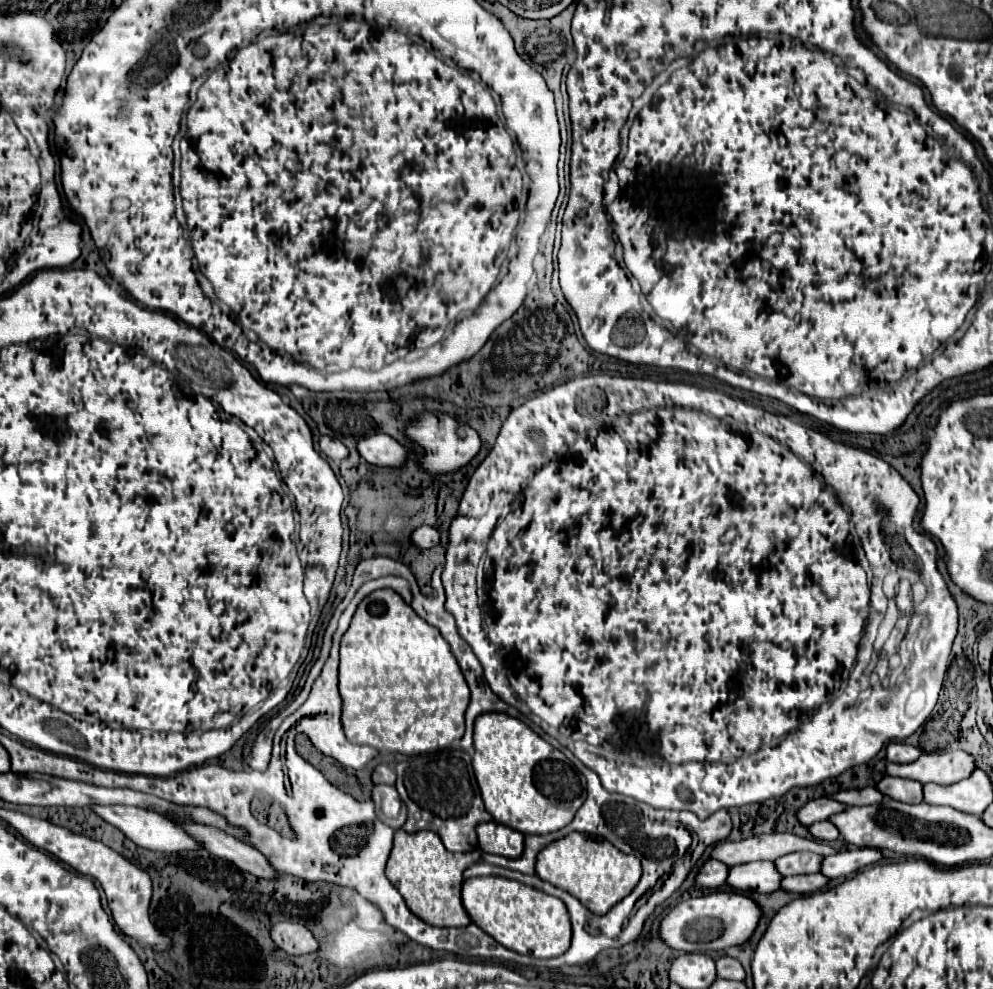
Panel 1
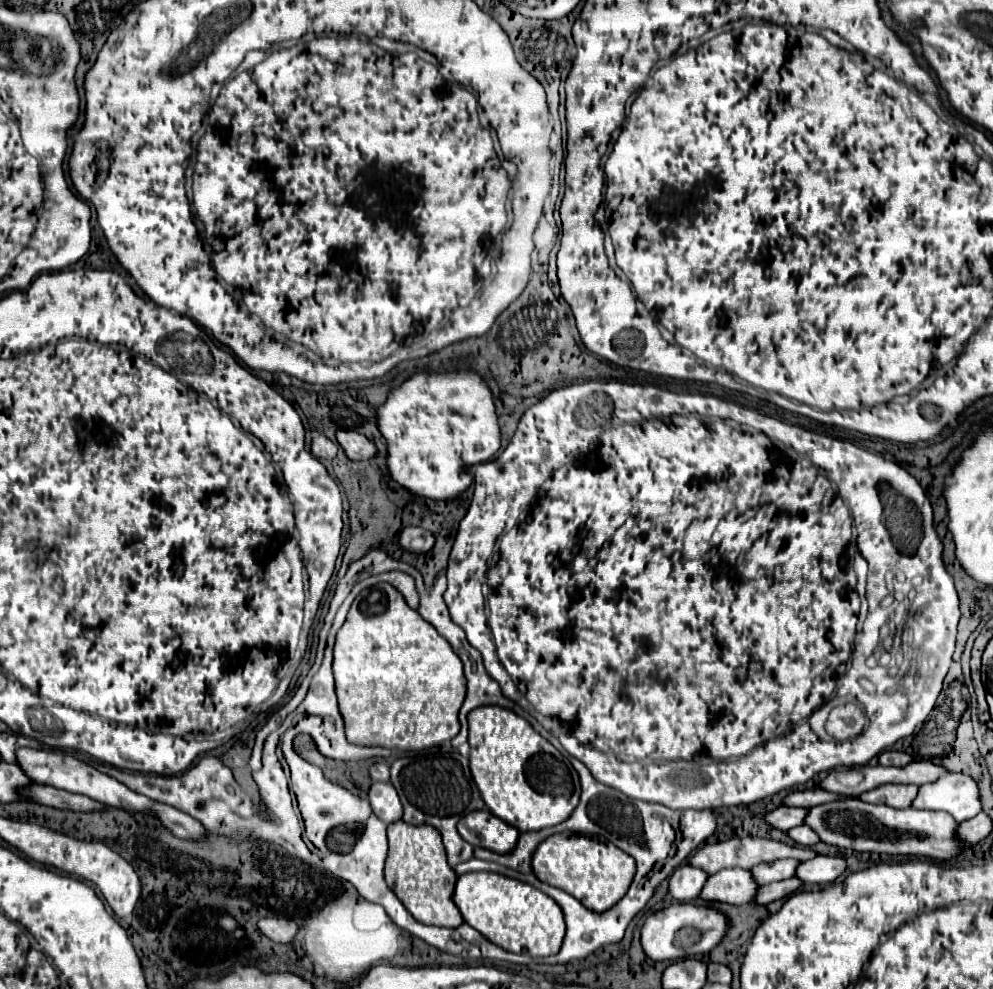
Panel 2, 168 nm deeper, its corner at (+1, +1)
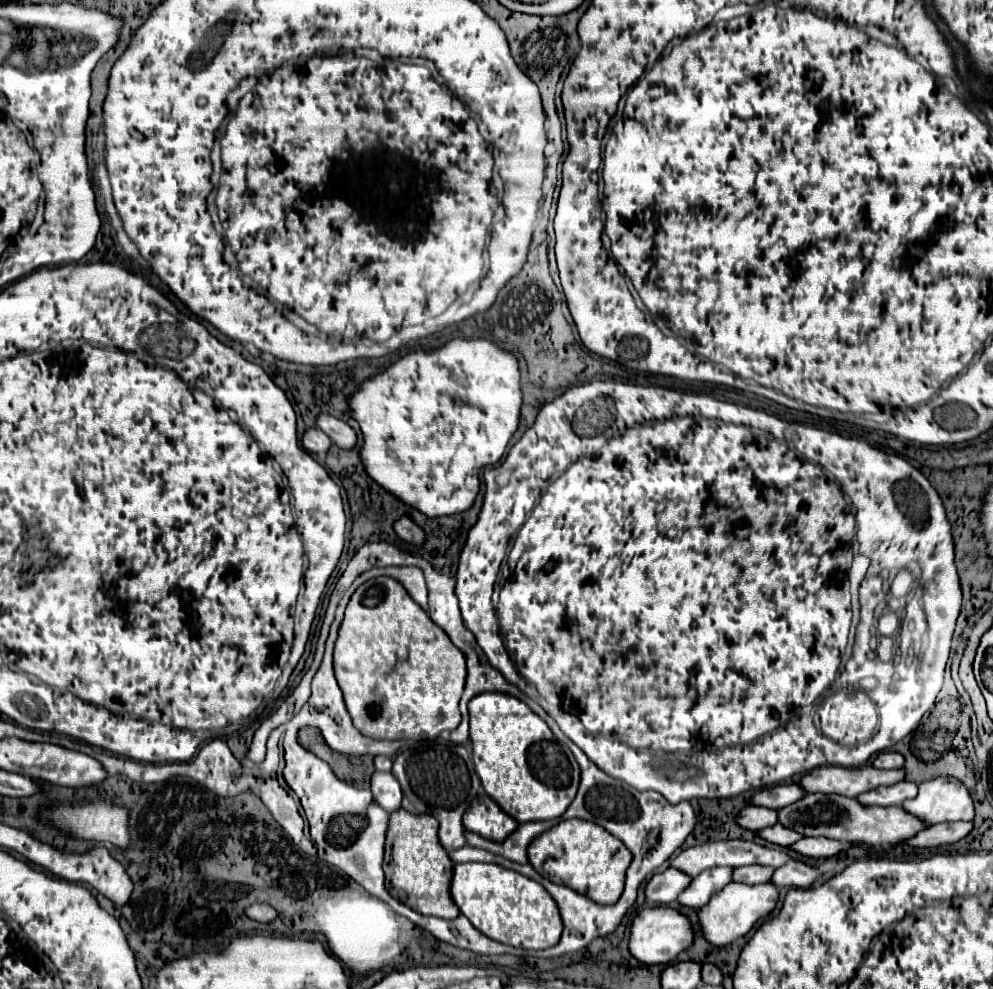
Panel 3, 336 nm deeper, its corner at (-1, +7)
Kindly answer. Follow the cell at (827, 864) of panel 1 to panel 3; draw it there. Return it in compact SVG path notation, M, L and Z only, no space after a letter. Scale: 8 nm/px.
M791 860L787 864L783 864L781 868L777 868L771 876L769 882L775 882L775 886L779 888L809 888L817 878L817 868L799 862L799 860Z

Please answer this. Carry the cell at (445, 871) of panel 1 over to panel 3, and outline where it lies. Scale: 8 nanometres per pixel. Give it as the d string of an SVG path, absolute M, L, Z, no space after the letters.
M403 808L389 814L389 862L383 866L385 878L387 878L387 892L397 898L401 904L409 906L411 910L425 914L425 916L437 916L437 918L457 918L459 908L453 902L449 894L449 884L453 876L453 862L439 844L437 838L437 820L431 814L411 814Z

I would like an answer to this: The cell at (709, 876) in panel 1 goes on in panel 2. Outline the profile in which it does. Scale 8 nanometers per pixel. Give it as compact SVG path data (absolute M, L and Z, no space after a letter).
M681 864L669 880L669 894L679 902L691 902L701 894L707 878L709 874L705 870L693 868L691 864Z

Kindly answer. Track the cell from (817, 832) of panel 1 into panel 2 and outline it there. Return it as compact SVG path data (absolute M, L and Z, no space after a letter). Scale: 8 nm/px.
M801 824L801 826L793 828L793 830L789 830L789 836L791 836L795 842L803 844L803 846L813 846L813 844L819 842L817 832L811 832L811 828L809 828L807 824Z

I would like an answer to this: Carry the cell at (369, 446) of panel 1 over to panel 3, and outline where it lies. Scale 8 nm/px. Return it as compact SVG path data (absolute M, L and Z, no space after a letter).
M319 414L317 416L317 426L339 446L339 448L353 448L355 442L357 442L357 436L355 436L355 430L349 428L343 420L339 418L333 418L329 414Z

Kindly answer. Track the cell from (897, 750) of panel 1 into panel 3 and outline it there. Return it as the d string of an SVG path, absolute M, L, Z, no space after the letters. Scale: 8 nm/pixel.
M883 752L883 754L879 754L879 756L873 760L873 766L875 766L875 768L881 768L881 770L903 768L903 764L905 764L905 758L903 758L899 752Z

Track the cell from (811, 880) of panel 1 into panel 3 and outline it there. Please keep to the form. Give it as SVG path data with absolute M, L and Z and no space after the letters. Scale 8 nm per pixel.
M731 882L731 884L723 886L723 890L715 892L711 896L711 900L703 908L697 910L701 934L709 944L713 944L717 948L729 946L737 938L743 938L755 926L755 922L759 922L767 914L771 914L775 904L777 904L777 886L773 886L769 882L755 884L755 886Z

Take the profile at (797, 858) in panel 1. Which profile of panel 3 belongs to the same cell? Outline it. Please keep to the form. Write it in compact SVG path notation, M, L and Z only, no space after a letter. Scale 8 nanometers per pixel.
M743 866L733 870L731 880L741 884L759 884L759 882L769 882L771 874L773 874L773 868L767 868L767 866Z

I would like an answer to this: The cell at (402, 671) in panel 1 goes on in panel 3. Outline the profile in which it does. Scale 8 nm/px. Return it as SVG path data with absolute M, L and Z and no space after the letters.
M389 576L367 580L353 592L335 642L333 668L347 712L363 736L377 740L433 740L443 730L455 730L461 722L459 700L467 674L463 652L411 600L407 590Z

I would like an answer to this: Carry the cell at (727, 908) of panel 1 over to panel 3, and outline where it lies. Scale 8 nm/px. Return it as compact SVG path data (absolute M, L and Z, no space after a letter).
M643 906L631 922L631 936L629 936L629 952L641 964L667 964L679 952L689 948L693 942L693 930L687 916L681 916L677 910L667 906Z

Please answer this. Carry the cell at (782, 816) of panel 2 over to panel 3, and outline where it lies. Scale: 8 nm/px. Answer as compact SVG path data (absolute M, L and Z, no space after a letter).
M745 806L735 822L745 828L745 830L761 830L761 828L767 828L767 826L773 826L777 822L777 812L775 810L769 810L769 808L759 808L759 806Z

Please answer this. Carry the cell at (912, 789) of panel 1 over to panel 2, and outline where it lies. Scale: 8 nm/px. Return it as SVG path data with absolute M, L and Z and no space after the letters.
M885 784L881 788L873 788L863 792L859 798L871 804L887 804L891 808L909 808L917 796L915 784Z

